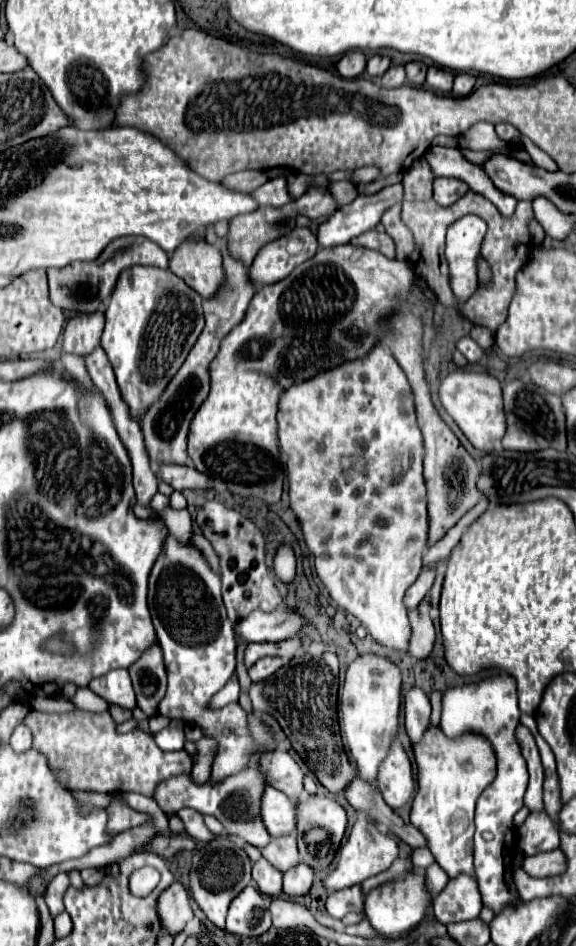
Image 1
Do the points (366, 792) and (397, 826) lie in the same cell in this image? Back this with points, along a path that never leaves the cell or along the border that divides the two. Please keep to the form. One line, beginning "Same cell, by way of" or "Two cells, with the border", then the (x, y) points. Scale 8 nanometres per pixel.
Same cell, by way of (377, 812)

